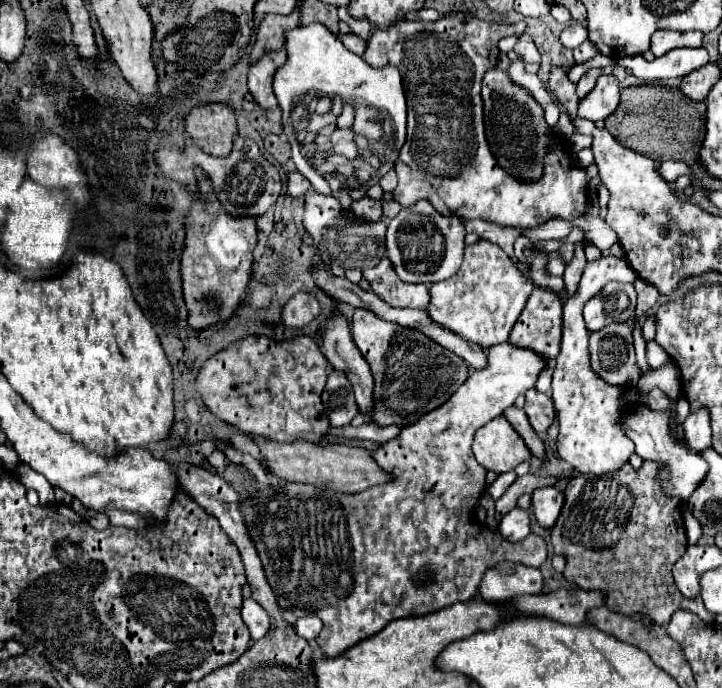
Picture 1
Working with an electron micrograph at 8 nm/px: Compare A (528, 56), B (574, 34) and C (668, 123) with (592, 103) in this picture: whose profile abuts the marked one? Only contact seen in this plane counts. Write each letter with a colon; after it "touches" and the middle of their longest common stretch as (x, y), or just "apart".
A: apart
B: apart
C: touches (616, 106)

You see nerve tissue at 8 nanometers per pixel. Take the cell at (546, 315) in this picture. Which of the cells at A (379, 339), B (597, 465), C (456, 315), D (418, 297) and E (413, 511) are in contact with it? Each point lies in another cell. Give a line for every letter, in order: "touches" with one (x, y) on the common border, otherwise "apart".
A: apart
B: touches (559, 333)
C: touches (520, 314)
D: apart
E: touches (528, 349)

